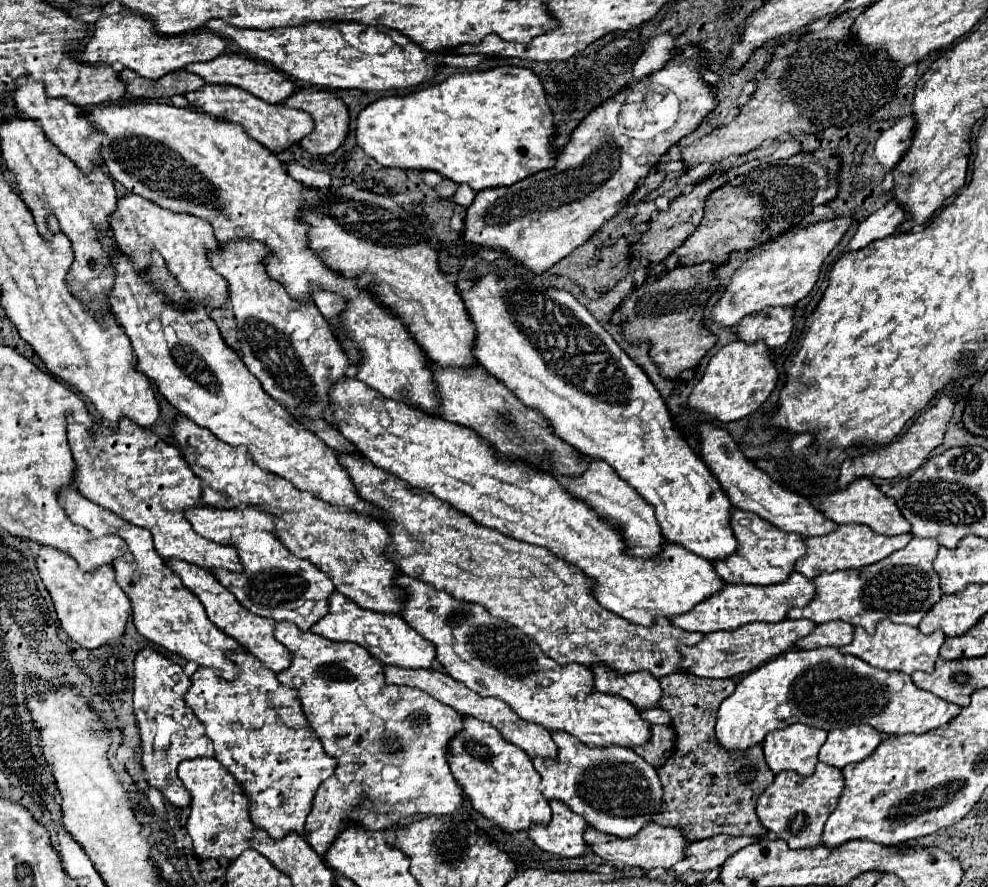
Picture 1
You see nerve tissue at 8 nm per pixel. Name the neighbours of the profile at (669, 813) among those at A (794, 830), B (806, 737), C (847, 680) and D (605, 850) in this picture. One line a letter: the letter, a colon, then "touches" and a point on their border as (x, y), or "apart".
A: touches (756, 804)
B: touches (765, 760)
C: touches (714, 729)
D: touches (674, 827)

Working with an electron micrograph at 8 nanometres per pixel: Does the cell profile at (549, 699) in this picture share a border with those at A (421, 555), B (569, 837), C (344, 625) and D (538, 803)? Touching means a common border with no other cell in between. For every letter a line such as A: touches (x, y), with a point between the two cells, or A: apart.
A: touches (497, 618)
B: apart
C: touches (420, 635)
D: apart

